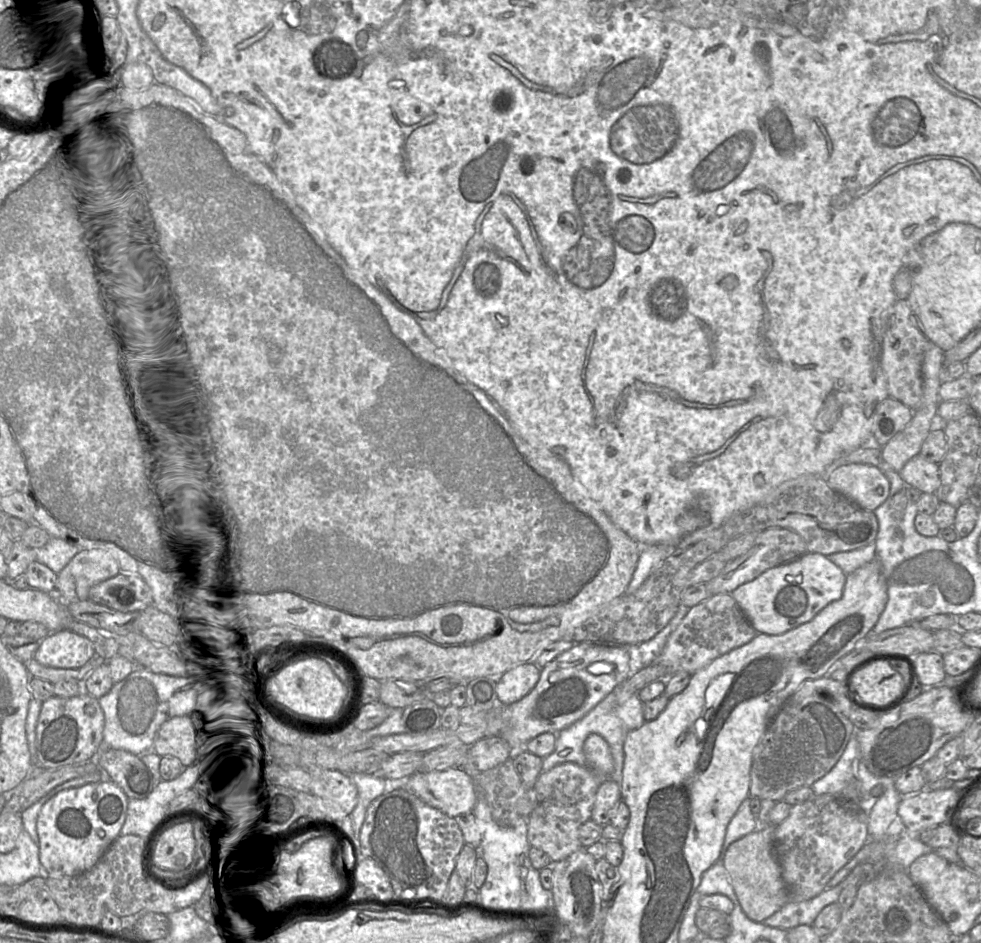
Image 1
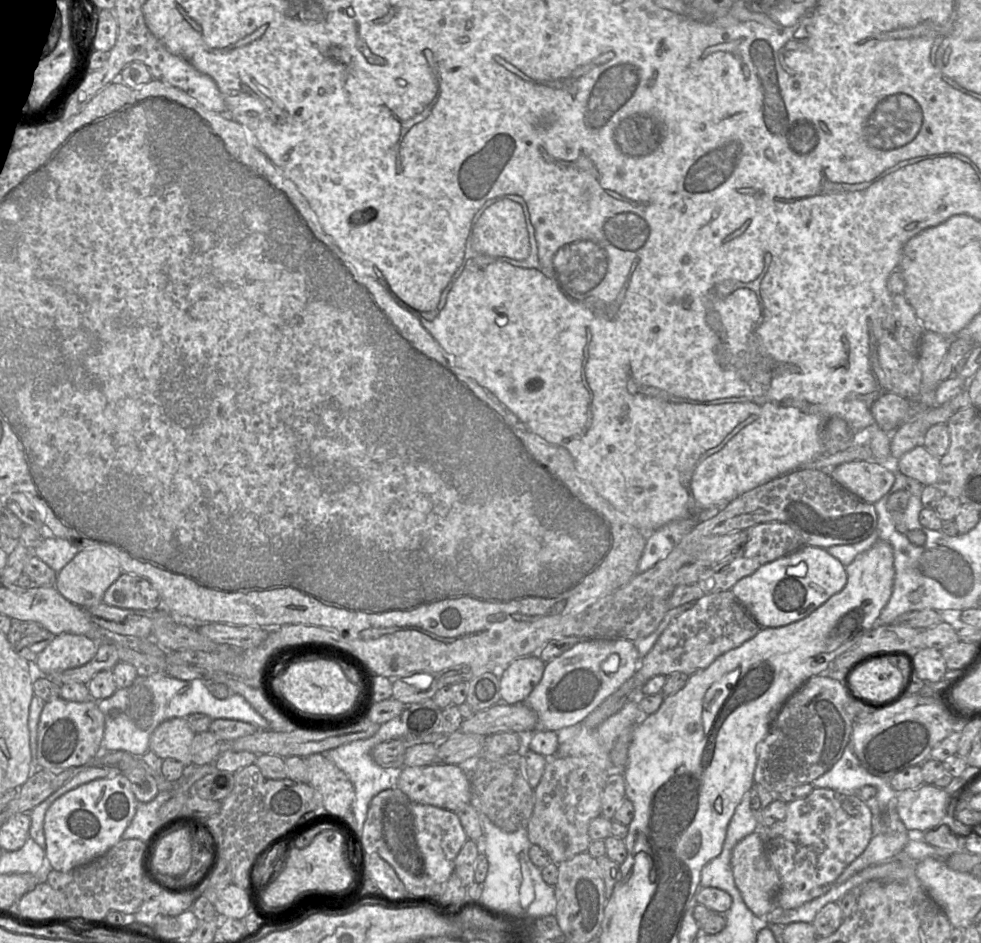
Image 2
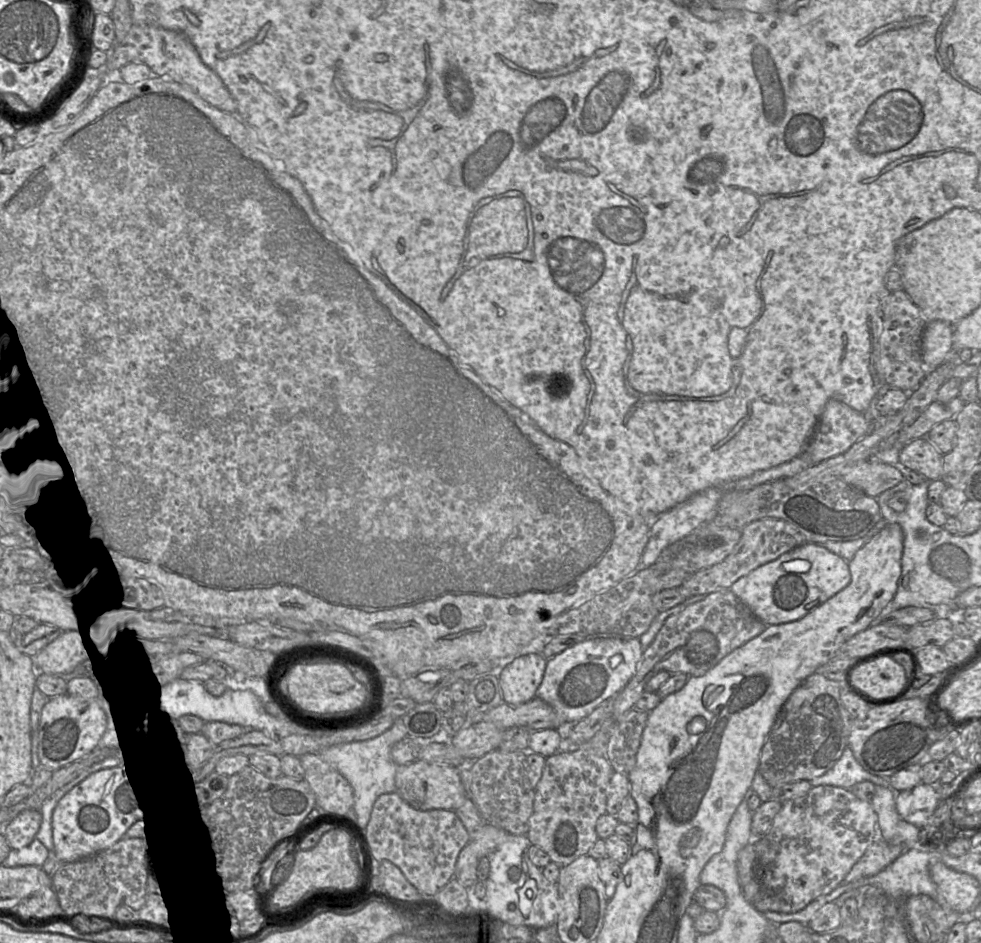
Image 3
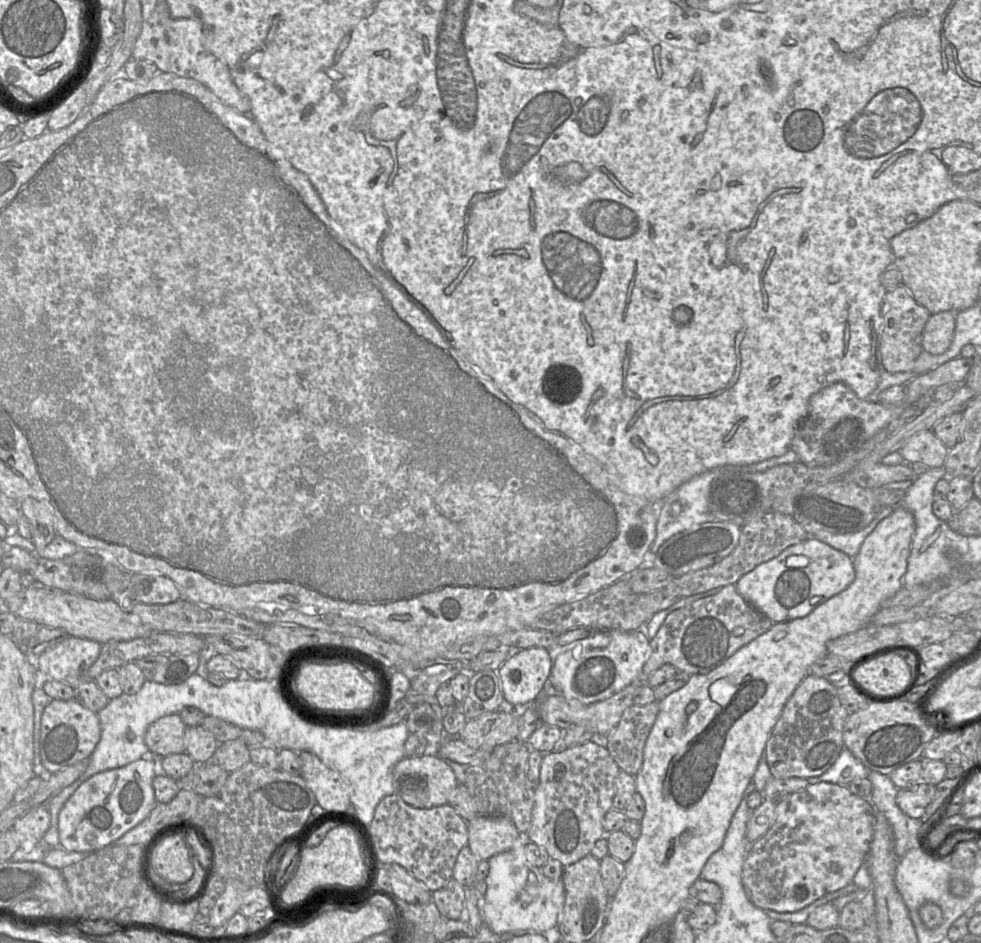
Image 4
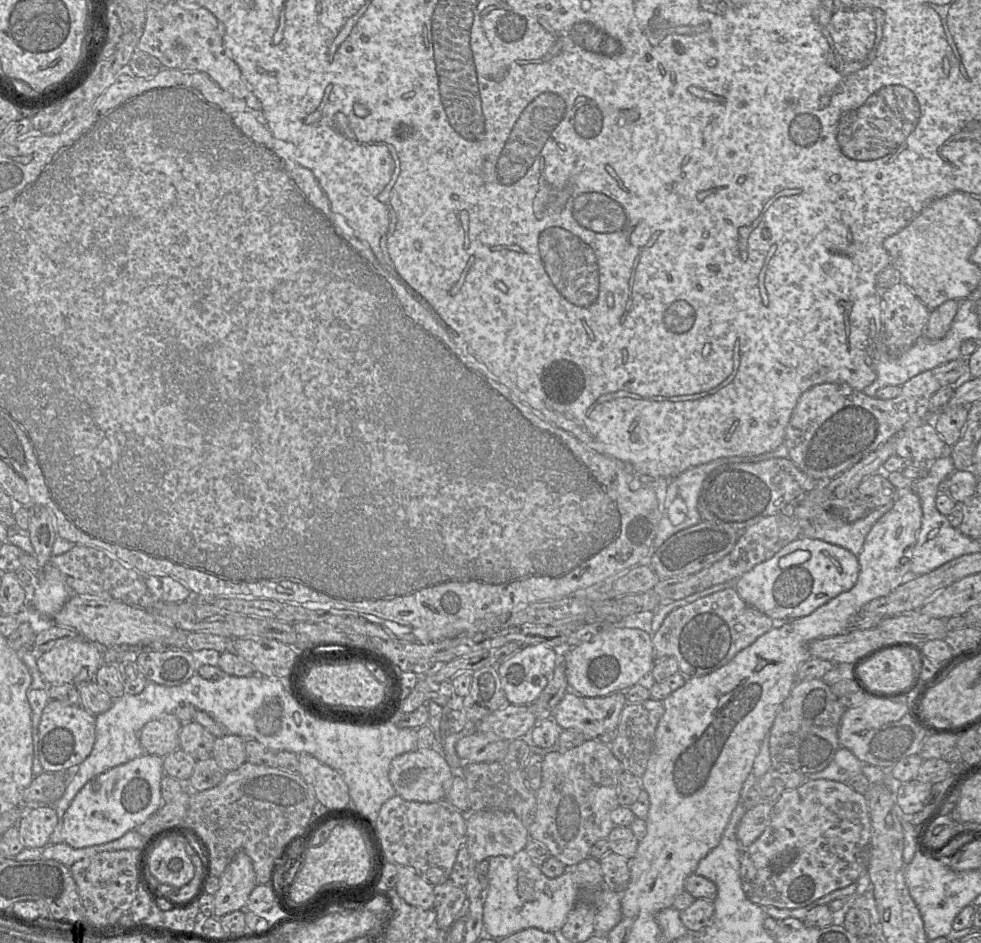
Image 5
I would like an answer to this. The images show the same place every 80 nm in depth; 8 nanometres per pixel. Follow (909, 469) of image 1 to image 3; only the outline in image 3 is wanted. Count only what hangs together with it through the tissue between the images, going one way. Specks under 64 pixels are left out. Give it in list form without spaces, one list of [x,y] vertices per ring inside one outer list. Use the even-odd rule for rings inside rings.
[[[927,437],[915,439],[905,445],[900,451],[899,463],[924,475],[929,481],[941,479],[943,454]]]

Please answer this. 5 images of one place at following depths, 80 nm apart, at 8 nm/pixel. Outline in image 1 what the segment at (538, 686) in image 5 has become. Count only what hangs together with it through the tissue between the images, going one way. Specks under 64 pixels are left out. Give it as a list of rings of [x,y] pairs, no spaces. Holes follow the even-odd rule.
[[[527,662],[507,670],[497,683],[499,703],[510,705],[530,693],[539,681],[541,669]]]

